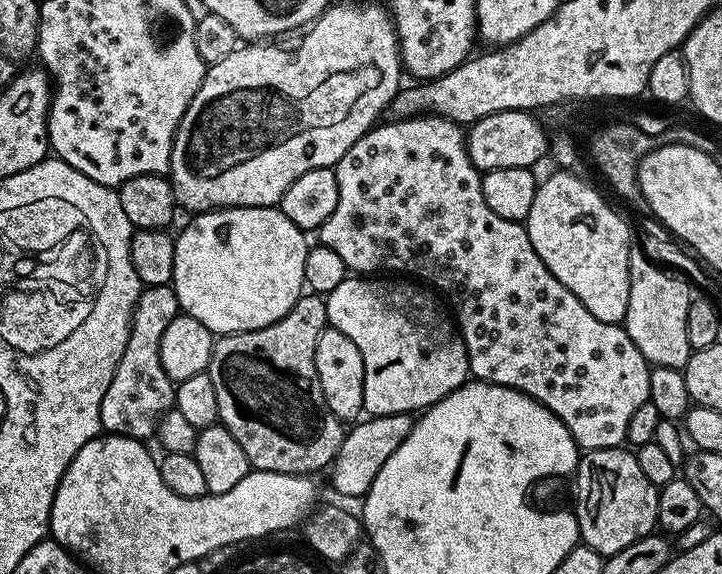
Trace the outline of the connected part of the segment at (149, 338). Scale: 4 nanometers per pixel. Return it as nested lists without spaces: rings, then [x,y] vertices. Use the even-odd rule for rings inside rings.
[[[171,284],[141,287],[126,350],[122,350],[118,370],[114,370],[106,398],[102,398],[100,427],[105,433],[147,441],[148,436],[157,435],[160,419],[174,408],[174,381],[168,377],[166,370],[162,370],[160,351],[162,334],[166,334],[166,326],[174,322],[179,312],[180,303]]]

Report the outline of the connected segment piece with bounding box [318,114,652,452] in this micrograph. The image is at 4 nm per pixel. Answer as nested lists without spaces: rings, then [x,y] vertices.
[[[425,114],[422,116],[409,116],[407,118],[392,118],[389,119],[389,124],[385,122],[377,123],[374,127],[368,131],[368,133],[362,138],[358,138],[358,142],[354,142],[354,146],[350,146],[350,150],[346,150],[346,154],[342,154],[342,158],[336,165],[336,177],[338,178],[338,206],[334,206],[334,214],[330,214],[330,218],[326,218],[326,222],[322,227],[318,229],[318,240],[319,243],[330,246],[330,250],[335,250],[340,257],[342,262],[346,262],[349,273],[352,274],[400,274],[396,272],[409,272],[412,277],[417,281],[429,280],[433,284],[433,289],[441,288],[442,291],[448,295],[447,303],[453,304],[456,307],[454,311],[454,320],[458,325],[458,331],[460,337],[464,339],[464,345],[468,351],[468,371],[475,379],[485,380],[491,384],[497,384],[498,386],[506,386],[507,388],[513,388],[519,392],[524,392],[530,398],[534,398],[542,406],[546,406],[552,411],[557,418],[566,426],[566,430],[570,430],[570,434],[574,438],[576,447],[581,450],[587,450],[593,452],[594,450],[602,450],[603,448],[618,448],[621,447],[628,439],[628,427],[630,426],[630,418],[634,414],[634,410],[638,410],[638,406],[649,403],[648,395],[650,394],[650,374],[652,368],[649,365],[648,359],[645,358],[640,351],[638,346],[634,346],[634,342],[630,338],[630,334],[620,324],[611,324],[610,322],[602,322],[598,318],[594,318],[594,314],[590,314],[590,310],[586,310],[586,306],[582,306],[582,302],[578,302],[578,298],[574,298],[574,294],[570,294],[570,290],[566,290],[566,286],[562,286],[562,282],[558,282],[558,278],[554,278],[554,274],[550,274],[550,270],[542,262],[542,258],[538,258],[538,250],[534,250],[534,246],[530,242],[528,237],[527,227],[519,220],[507,220],[506,218],[498,218],[498,214],[494,214],[494,210],[490,210],[490,206],[486,206],[486,198],[482,194],[482,186],[480,185],[481,171],[476,168],[470,162],[468,157],[468,146],[466,143],[466,132],[461,125],[455,124],[453,120],[448,120],[445,116],[434,116],[431,114]]]

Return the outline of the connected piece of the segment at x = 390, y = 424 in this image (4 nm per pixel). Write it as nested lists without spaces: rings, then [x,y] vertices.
[[[410,412],[368,416],[353,423],[345,431],[342,446],[330,465],[333,490],[340,496],[349,496],[356,501],[367,496],[374,478],[378,478],[378,470],[382,470],[382,466],[386,466],[386,458],[390,458],[390,454],[394,454],[394,450],[406,442],[413,423],[414,416]]]

